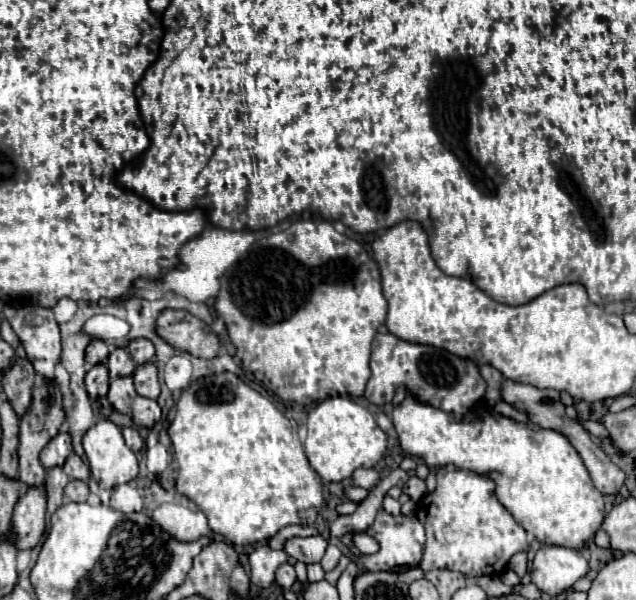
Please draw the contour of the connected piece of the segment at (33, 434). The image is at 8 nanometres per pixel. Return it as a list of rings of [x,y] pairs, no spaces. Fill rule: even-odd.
[[[40,379],[36,383],[36,387],[32,389],[32,403],[28,407],[28,411],[20,417],[19,423],[19,447],[18,447],[18,477],[26,483],[26,485],[36,485],[42,487],[44,485],[44,477],[46,471],[40,465],[40,451],[46,447],[46,443],[50,439],[54,439],[54,435],[58,435],[66,413],[64,413],[64,403],[62,403],[62,393],[60,393],[60,385],[56,383],[56,379]]]

